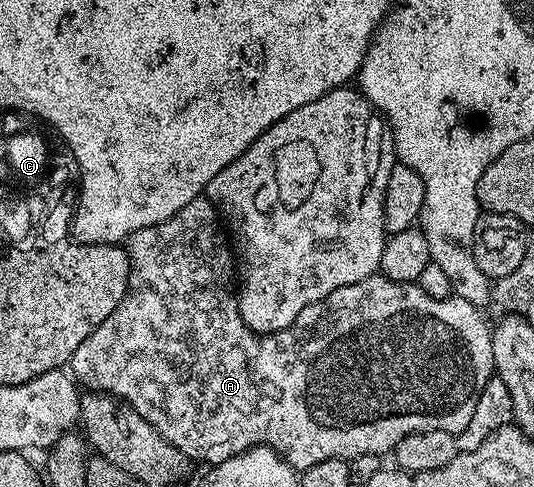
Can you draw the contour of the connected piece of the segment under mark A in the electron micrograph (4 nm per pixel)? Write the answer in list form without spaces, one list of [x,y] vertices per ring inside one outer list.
[[[204,195],[191,199],[187,207],[175,211],[175,215],[163,223],[135,231],[124,242],[123,248],[129,257],[127,291],[119,307],[115,307],[115,311],[111,311],[111,315],[107,315],[107,319],[103,319],[103,323],[99,323],[99,327],[95,327],[95,331],[91,331],[91,335],[79,343],[79,347],[75,347],[75,355],[69,360],[68,368],[82,386],[85,384],[86,390],[107,393],[139,411],[139,415],[143,415],[143,419],[147,419],[147,423],[151,423],[151,427],[155,427],[155,431],[159,431],[167,443],[179,447],[179,451],[183,451],[190,462],[206,461],[206,466],[212,467],[251,447],[266,445],[284,457],[293,469],[304,471],[332,457],[350,459],[359,455],[388,454],[407,435],[423,431],[447,431],[456,435],[463,431],[463,427],[467,427],[475,411],[475,403],[479,403],[479,391],[483,391],[489,378],[494,376],[491,325],[481,318],[482,310],[478,306],[456,295],[447,299],[431,299],[431,295],[425,294],[415,283],[395,283],[380,275],[339,287],[339,291],[331,291],[331,295],[319,299],[319,303],[303,307],[295,323],[283,327],[278,333],[252,333],[243,323],[237,306],[235,257],[226,230],[217,210]]]

